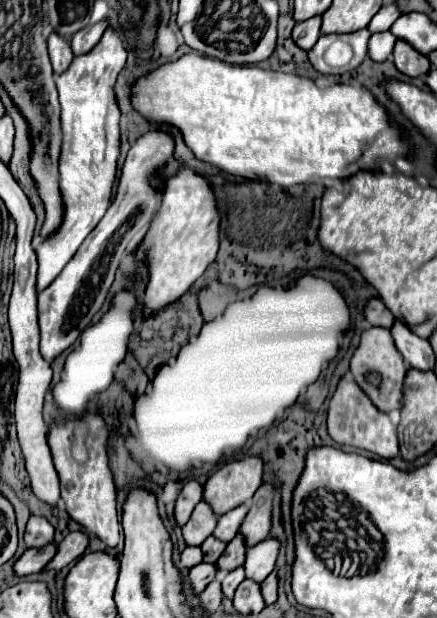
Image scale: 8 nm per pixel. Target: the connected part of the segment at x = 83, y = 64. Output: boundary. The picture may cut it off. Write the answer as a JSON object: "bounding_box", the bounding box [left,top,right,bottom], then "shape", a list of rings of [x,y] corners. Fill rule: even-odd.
{"bounding_box":[35,26,127,292],"shape":[[[109,26],[91,52],[75,56],[71,66],[61,76],[55,76],[61,102],[63,132],[59,156],[59,188],[63,214],[57,230],[41,238],[35,246],[39,262],[35,284],[37,292],[45,290],[57,278],[57,274],[77,252],[85,236],[97,226],[97,222],[107,212],[119,158],[119,108],[115,102],[113,84],[117,80],[117,74],[125,66],[125,60],[127,50],[123,46],[123,40],[119,32]]]}

